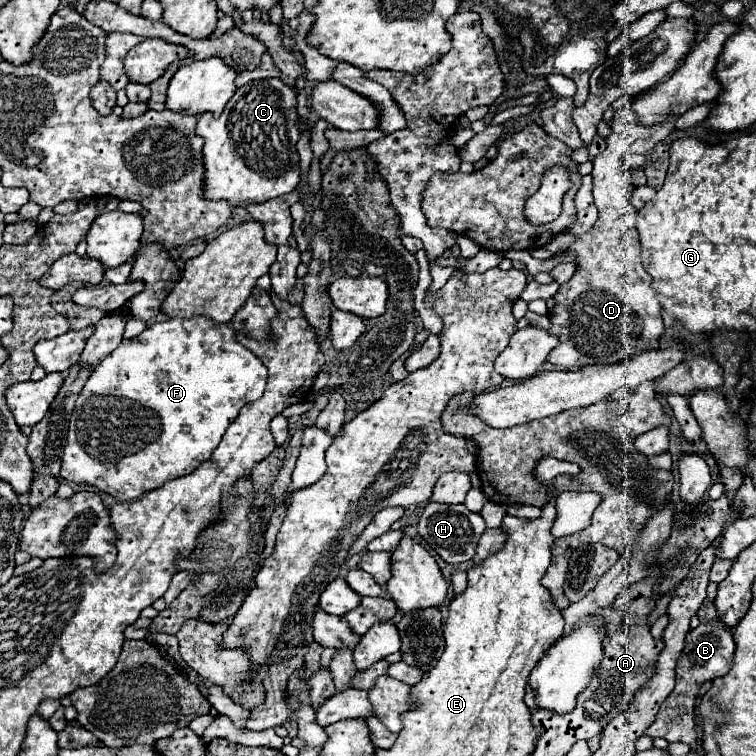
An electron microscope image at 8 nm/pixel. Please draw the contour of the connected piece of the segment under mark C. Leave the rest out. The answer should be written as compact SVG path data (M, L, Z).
M279 77L251 81L239 87L217 119L213 117L213 113L199 115L197 131L205 139L205 195L209 195L209 199L227 199L233 207L237 207L253 201L261 203L291 193L299 185L299 155L295 149L295 143L301 137L301 125L297 115L297 89L293 85L287 85Z

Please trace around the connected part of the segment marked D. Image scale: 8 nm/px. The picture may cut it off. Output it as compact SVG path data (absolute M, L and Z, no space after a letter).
M629 107L619 109L615 113L613 133L607 137L607 149L593 159L591 177L599 219L589 233L579 235L569 247L577 255L577 271L559 287L559 295L555 295L557 305L549 313L549 331L559 337L559 345L547 361L561 369L579 369L585 363L619 363L627 355L659 347L663 333L661 305L651 287L653 279L641 261L635 229L637 209L629 201L633 185L621 167L621 157L627 153L647 153L673 131L675 121L677 115L671 113L665 117L665 123L645 127Z

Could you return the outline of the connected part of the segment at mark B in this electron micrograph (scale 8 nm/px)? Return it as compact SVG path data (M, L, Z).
M707 621L701 623L699 627L691 629L685 639L685 651L677 661L677 685L655 715L655 721L647 727L645 735L647 737L663 737L669 743L671 741L681 741L687 743L689 747L697 745L697 725L695 725L695 701L699 695L699 687L705 681L711 681L715 677L725 675L731 669L733 663L733 631L727 627L723 621Z

